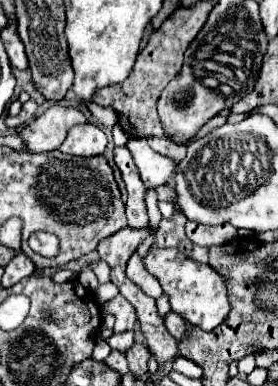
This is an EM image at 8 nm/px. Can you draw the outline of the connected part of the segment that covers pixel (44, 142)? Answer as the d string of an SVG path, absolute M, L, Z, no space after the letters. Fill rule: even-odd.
M54 104L34 122L24 126L18 136L26 144L28 152L50 152L60 148L68 128L82 122L86 122L86 116L78 108Z

